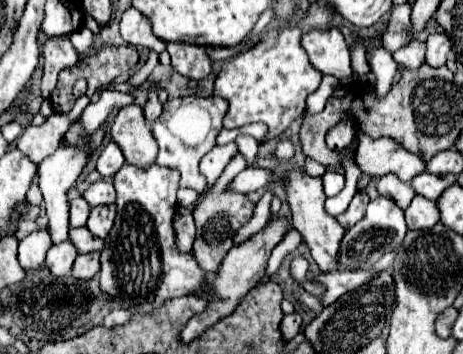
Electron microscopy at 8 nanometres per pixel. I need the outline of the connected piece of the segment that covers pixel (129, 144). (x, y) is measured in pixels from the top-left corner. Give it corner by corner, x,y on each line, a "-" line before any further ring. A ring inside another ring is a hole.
131,104
119,110
111,124
111,138
119,144
129,164
145,168
155,162
157,142
139,106

